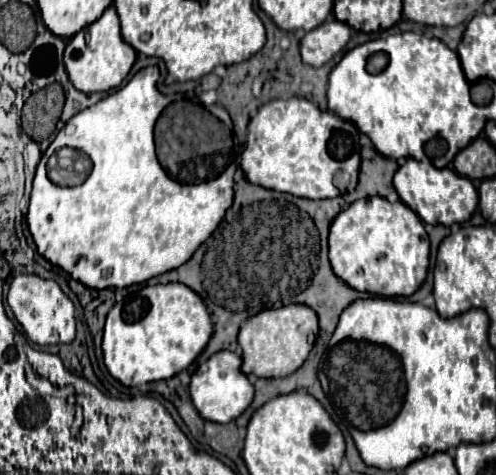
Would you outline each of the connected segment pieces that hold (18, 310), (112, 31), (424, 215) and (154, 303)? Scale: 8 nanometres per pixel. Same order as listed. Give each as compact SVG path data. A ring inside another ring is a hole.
M17 275L11 281L7 303L21 323L25 335L37 345L69 343L75 337L75 307L71 299L61 291L61 287L51 279L41 279L37 275Z
M107 7L107 11L95 23L69 39L63 53L63 63L69 81L83 93L103 93L121 85L135 63L135 49L125 43L119 33L119 17L115 7Z
M407 159L395 173L393 185L399 193L399 199L411 207L423 223L429 225L453 225L467 221L473 211L477 209L479 197L473 183L461 175L457 175L451 169L435 169L429 159L418 161Z
M165 283L165 285L145 285L137 293L127 295L123 301L115 303L109 311L105 321L103 333L103 357L109 373L127 387L135 387L141 383L161 381L177 375L179 371L187 369L197 355L205 349L207 341L211 339L213 325L211 317L205 309L205 303L193 289L183 283Z

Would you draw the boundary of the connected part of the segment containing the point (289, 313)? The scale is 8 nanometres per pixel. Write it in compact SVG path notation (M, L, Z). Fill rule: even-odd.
M287 305L279 309L267 309L255 315L241 327L239 331L239 347L243 365L241 371L245 375L257 377L287 377L295 373L303 361L307 359L315 337L317 337L317 313L307 305Z

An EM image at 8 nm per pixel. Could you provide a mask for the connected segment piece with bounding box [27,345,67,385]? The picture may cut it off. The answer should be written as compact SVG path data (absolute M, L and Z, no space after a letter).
M29 345L29 353L27 353L27 359L29 363L33 365L33 369L41 375L41 377L47 377L53 385L55 381L61 379L63 383L63 377L67 375L67 371L63 369L63 363L57 355L51 355L51 353L43 353L43 351L35 351L31 345Z

